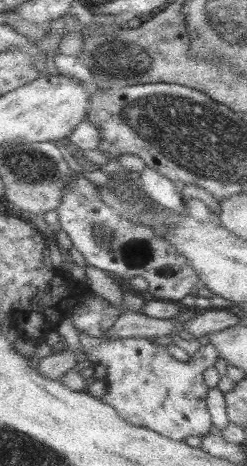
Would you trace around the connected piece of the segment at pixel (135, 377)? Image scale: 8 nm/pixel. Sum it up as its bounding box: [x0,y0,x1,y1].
[79,331,218,442]

